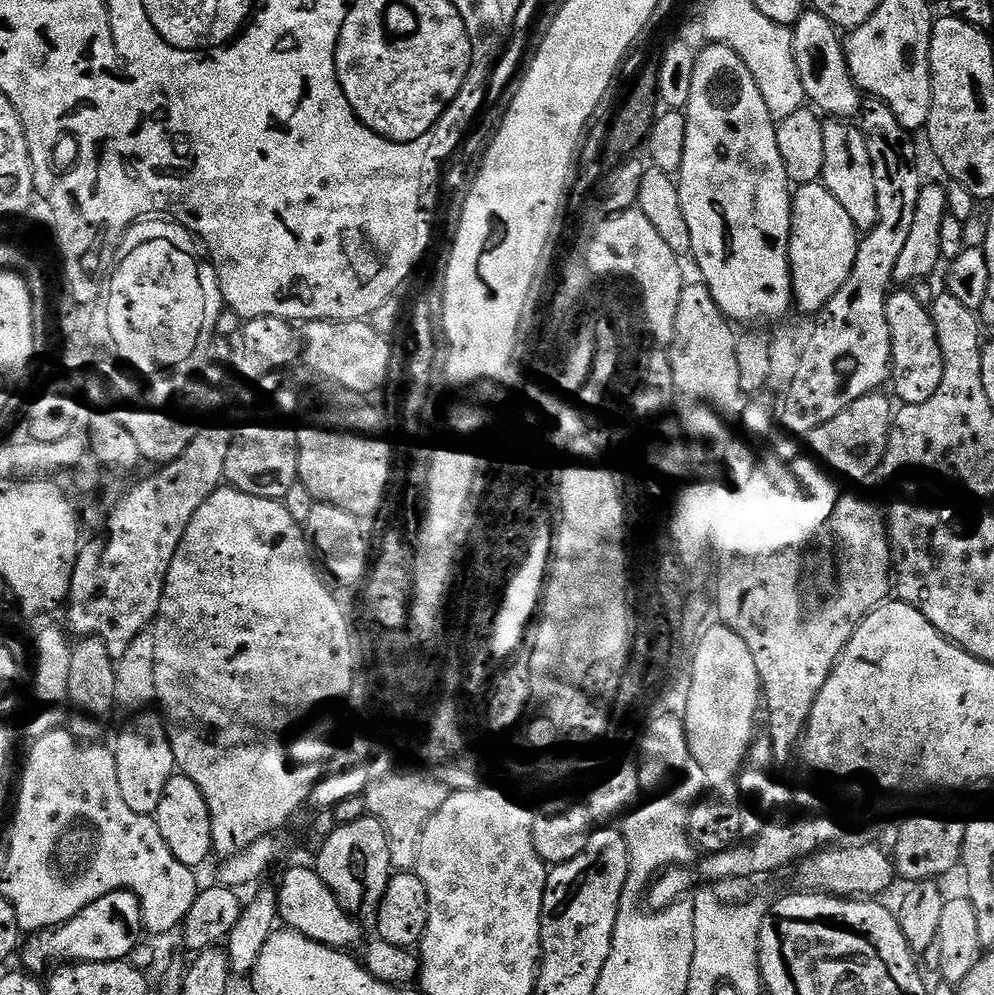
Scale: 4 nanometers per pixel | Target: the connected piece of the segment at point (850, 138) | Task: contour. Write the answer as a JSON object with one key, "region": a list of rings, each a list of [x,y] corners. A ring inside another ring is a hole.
{"region":[[[832,118],[825,123],[826,162],[824,163],[822,183],[830,190],[830,194],[834,194],[834,198],[838,198],[838,202],[842,202],[842,206],[846,209],[846,214],[850,214],[856,229],[867,230],[874,227],[878,222],[878,190],[874,186],[874,166],[870,162],[868,143],[863,131],[857,125],[855,128],[852,124],[855,123],[845,122],[840,118]]]}

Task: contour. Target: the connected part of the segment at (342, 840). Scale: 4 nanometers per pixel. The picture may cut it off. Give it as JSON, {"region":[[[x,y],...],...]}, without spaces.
{"region":[[[365,814],[356,822],[336,827],[315,860],[316,873],[347,912],[360,918],[375,917],[376,908],[382,902],[382,894],[394,872],[388,836],[375,817]]]}

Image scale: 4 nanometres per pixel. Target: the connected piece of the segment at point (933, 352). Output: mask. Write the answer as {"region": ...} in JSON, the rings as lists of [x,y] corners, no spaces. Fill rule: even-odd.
{"region":[[[896,290],[886,302],[886,322],[890,322],[892,339],[892,370],[890,388],[896,391],[895,399],[901,405],[927,402],[942,386],[944,359],[938,346],[932,314],[927,303],[923,304],[912,290]],[[900,291],[900,292],[896,292]]]}

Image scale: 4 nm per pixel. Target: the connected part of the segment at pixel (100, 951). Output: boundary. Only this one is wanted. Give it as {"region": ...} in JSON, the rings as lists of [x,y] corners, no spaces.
{"region":[[[111,892],[106,894],[106,898],[98,898],[98,902],[86,906],[65,924],[29,935],[22,944],[25,964],[23,967],[29,973],[41,974],[40,972],[47,973],[61,962],[85,964],[127,960],[143,932],[144,919],[140,909],[140,899],[132,892]]]}

